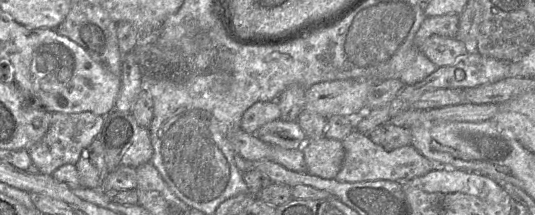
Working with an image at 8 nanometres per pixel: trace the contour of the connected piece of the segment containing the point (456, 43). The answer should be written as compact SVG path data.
M432 35L422 45L421 53L439 68L455 64L468 54L468 48L456 38Z

